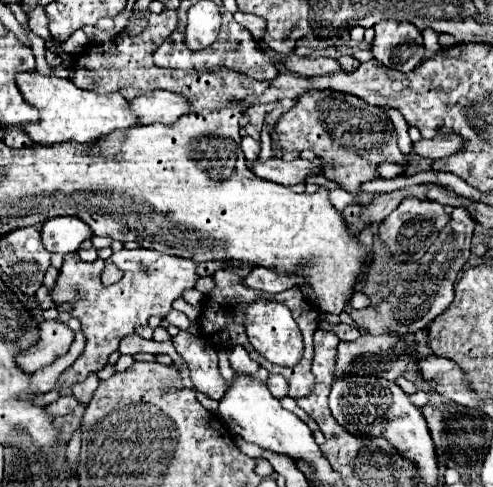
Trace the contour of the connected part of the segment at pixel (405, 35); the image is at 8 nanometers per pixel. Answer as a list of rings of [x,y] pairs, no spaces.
[[[378,22],[374,26],[374,42],[372,42],[372,54],[378,62],[382,62],[384,66],[392,68],[392,70],[400,70],[400,72],[412,72],[426,54],[426,48],[422,44],[422,32],[418,28],[414,28],[408,22]]]

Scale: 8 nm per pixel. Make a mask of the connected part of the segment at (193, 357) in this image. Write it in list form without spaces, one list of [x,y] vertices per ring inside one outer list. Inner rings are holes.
[[[178,332],[172,338],[176,352],[188,362],[194,386],[212,400],[226,394],[226,380],[218,370],[218,354],[204,338],[192,332]]]

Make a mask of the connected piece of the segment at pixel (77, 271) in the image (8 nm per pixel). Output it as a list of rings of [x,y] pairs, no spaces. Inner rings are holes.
[[[120,250],[114,252],[108,260],[98,258],[94,262],[80,260],[76,252],[66,254],[58,270],[56,284],[52,288],[52,300],[56,306],[70,304],[68,314],[80,320],[82,332],[86,336],[86,348],[76,358],[76,362],[60,374],[58,384],[72,386],[76,382],[82,382],[82,378],[88,378],[88,374],[102,370],[108,362],[108,356],[118,350],[120,340],[126,334],[134,332],[134,326],[146,324],[148,318],[154,314],[164,318],[172,310],[172,302],[180,298],[184,290],[194,288],[196,280],[196,264],[192,260],[160,254],[154,250]],[[106,264],[116,264],[124,270],[120,282],[112,286],[102,286],[100,272]],[[142,264],[146,264],[148,270],[142,270]]]

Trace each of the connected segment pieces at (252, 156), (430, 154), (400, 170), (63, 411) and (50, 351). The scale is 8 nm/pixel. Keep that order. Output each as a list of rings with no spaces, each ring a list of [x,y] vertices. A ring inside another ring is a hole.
[[[250,136],[242,138],[242,152],[244,152],[246,160],[256,160],[258,154],[260,154],[260,142],[256,142],[256,140],[250,138]]]
[[[438,134],[438,138],[432,138],[432,140],[418,140],[412,144],[414,152],[422,158],[430,158],[430,160],[436,160],[436,158],[446,158],[454,152],[460,150],[462,146],[462,138],[458,138],[456,134]]]
[[[388,162],[378,166],[378,176],[384,178],[384,180],[396,178],[396,176],[404,176],[404,174],[406,174],[406,162],[402,166],[394,166],[394,164],[388,164]]]
[[[60,396],[54,404],[46,406],[46,414],[48,414],[52,420],[58,420],[58,418],[66,416],[66,414],[68,414],[72,408],[76,408],[76,406],[78,406],[78,402],[76,402],[74,396]]]
[[[48,320],[40,324],[40,336],[30,350],[22,350],[22,354],[16,356],[16,366],[22,368],[22,372],[32,374],[42,366],[52,364],[58,356],[66,354],[72,344],[74,332],[64,326],[62,322]]]

